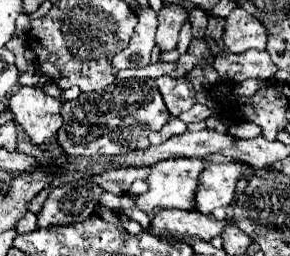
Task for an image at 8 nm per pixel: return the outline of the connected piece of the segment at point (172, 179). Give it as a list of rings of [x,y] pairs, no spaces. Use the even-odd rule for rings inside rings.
[[[175,157],[155,163],[147,177],[149,191],[137,197],[137,207],[145,213],[151,213],[153,207],[193,209],[199,175],[203,169],[205,161],[187,157]]]

